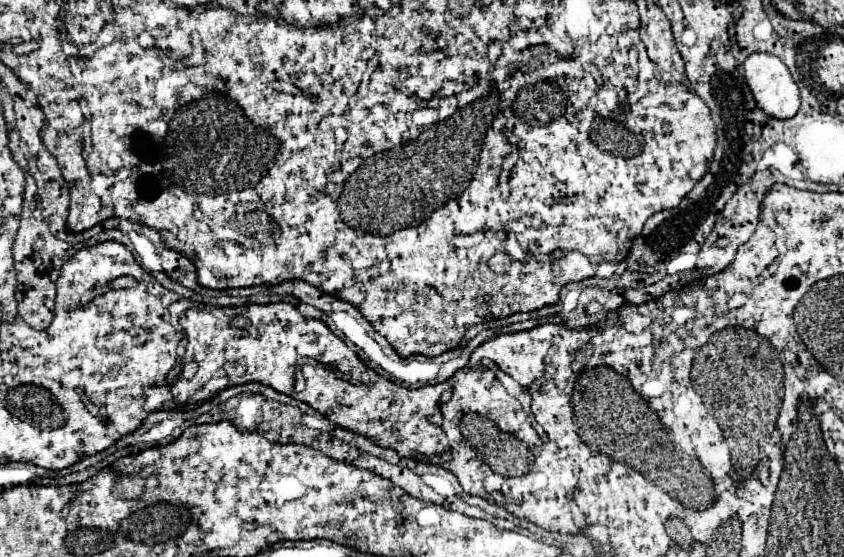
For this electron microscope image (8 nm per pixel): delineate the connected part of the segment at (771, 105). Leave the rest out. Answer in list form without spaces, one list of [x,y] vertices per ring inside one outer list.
[[[752,53],[746,61],[744,61],[744,77],[746,83],[756,99],[756,105],[770,117],[774,119],[790,119],[798,113],[800,107],[800,91],[798,85],[794,83],[788,67],[770,53]]]

